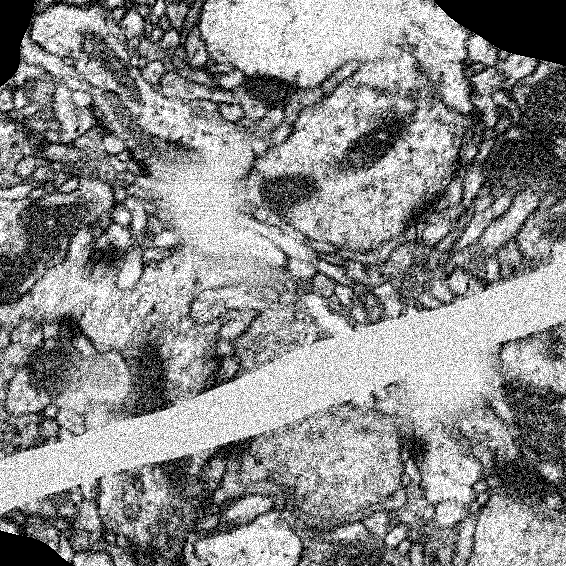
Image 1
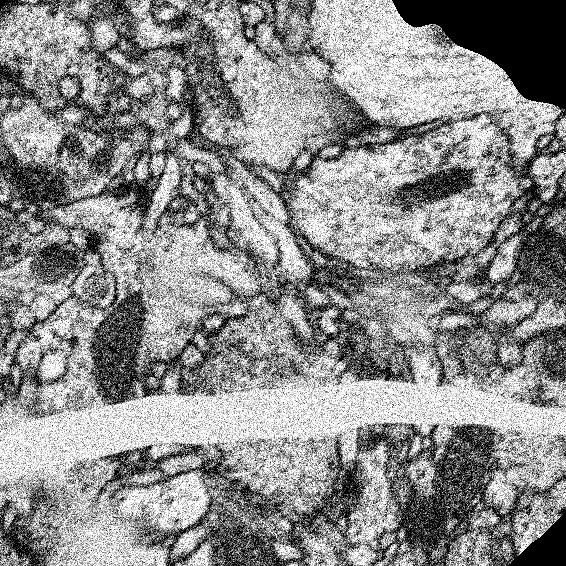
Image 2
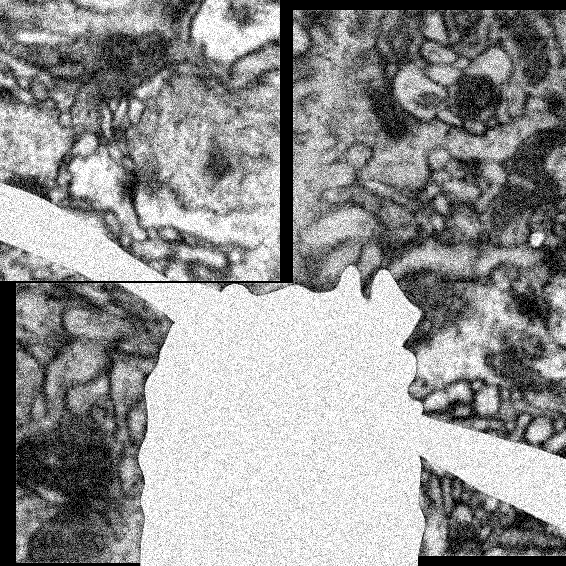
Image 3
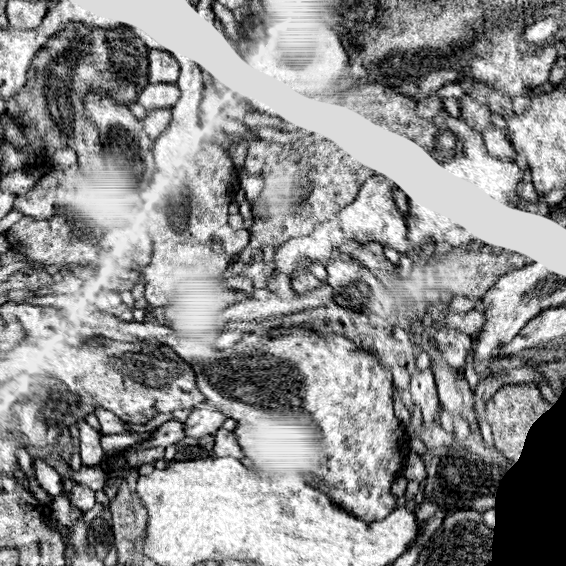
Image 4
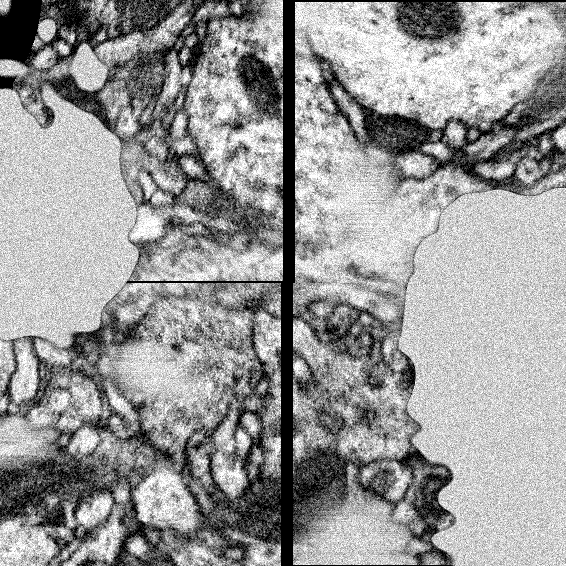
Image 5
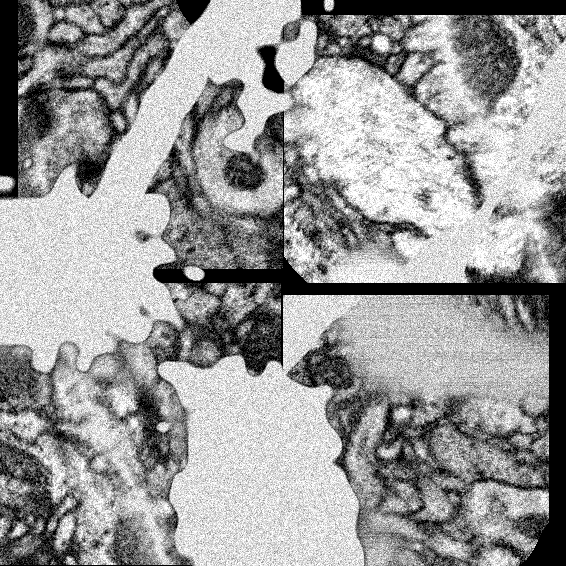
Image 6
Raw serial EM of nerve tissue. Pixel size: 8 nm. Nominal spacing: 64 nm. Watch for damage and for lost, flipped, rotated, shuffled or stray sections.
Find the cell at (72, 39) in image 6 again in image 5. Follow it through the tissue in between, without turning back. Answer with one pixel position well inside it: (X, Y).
(405, 513)

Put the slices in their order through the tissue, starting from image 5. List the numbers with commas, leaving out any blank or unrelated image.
5, 2, 1, 3, 4, 6

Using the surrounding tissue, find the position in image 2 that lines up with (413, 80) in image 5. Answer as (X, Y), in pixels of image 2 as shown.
(386, 79)

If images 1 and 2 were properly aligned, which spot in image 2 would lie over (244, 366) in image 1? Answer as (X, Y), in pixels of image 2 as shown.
(206, 357)

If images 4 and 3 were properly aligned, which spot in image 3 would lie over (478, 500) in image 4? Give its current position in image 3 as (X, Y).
(63, 490)

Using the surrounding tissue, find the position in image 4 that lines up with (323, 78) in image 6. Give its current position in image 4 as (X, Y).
(176, 497)

